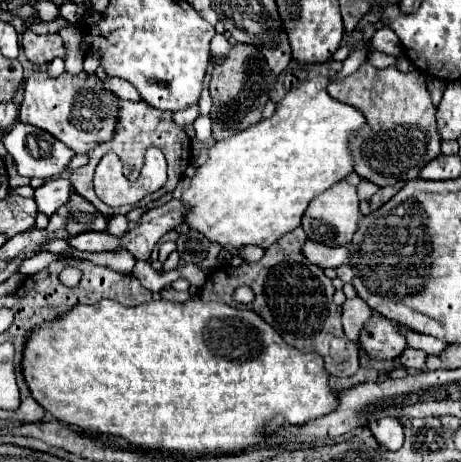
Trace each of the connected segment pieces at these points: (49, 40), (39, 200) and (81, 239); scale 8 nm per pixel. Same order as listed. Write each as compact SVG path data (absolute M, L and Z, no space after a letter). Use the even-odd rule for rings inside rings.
M26 30L24 38L22 38L22 46L24 46L28 60L34 64L52 62L56 56L64 58L64 44L62 44L62 38L58 34L38 36L38 34Z
M52 178L44 186L36 188L34 200L40 212L52 216L60 206L64 206L70 200L72 194L74 194L74 186L68 178Z
M84 232L82 236L70 238L68 244L82 252L114 252L122 246L120 238L110 232Z

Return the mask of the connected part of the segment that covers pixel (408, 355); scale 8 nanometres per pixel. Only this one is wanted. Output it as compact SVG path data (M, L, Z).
M406 348L400 356L400 364L406 366L406 368L424 368L426 364L426 352L422 350L416 350L416 348Z

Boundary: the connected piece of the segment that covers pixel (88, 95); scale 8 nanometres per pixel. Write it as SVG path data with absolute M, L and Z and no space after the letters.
M36 70L24 82L24 100L20 104L18 120L54 134L68 148L80 154L90 152L98 144L114 138L118 112L120 98L104 88L104 80L98 78L98 74L86 74L82 70L80 74L62 72L60 76L52 78L48 72Z

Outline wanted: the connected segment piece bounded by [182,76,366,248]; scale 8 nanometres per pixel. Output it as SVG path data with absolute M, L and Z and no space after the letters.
M324 76L303 81L278 102L276 112L270 118L232 134L210 148L208 162L196 168L192 186L182 196L182 200L190 206L190 212L186 214L186 224L190 228L202 232L208 240L222 246L228 244L240 248L256 244L268 248L286 232L300 226L302 214L314 196L354 172L350 136L366 124L366 118L358 108L332 98L326 84L328 78Z

